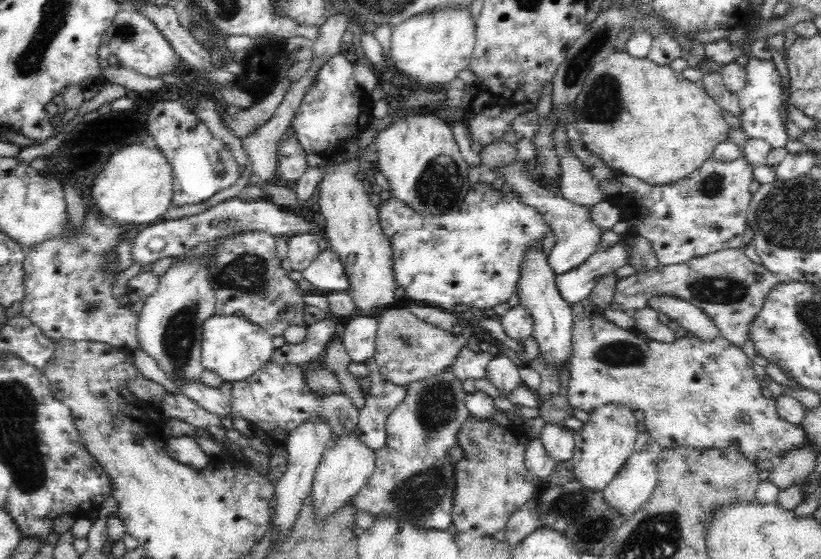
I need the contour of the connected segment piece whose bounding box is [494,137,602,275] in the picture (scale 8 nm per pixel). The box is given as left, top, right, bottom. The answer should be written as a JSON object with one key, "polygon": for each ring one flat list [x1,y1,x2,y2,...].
{"polygon":[[520,137,514,144,516,145,516,158,512,164,497,168,495,174,504,178,504,183,510,186,512,193,518,195,518,199,526,206,535,208,547,222,547,225,554,231,555,244,547,256,548,264,556,275,568,272,580,266,600,243,601,230,597,229,595,224,589,219,589,207,572,204,572,202,563,198,561,194,554,194,545,190,537,179,531,178,528,171,528,162,535,157,535,148,532,141,528,138]]}

